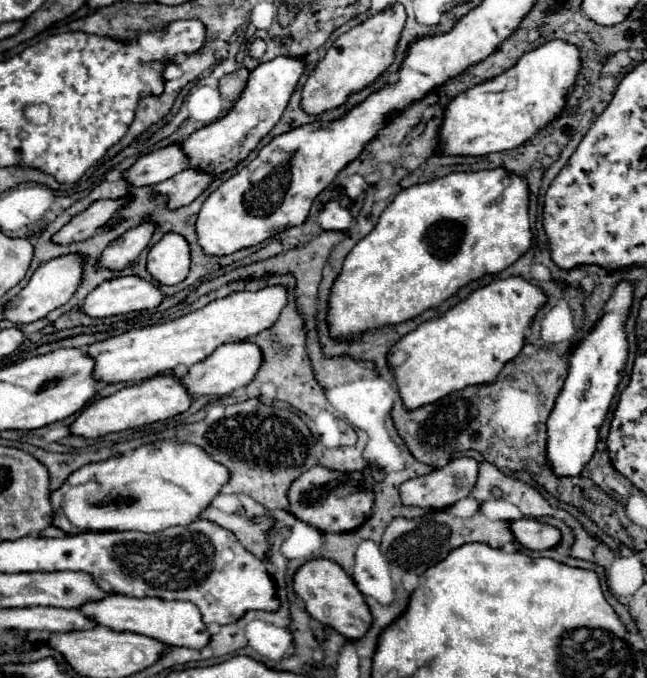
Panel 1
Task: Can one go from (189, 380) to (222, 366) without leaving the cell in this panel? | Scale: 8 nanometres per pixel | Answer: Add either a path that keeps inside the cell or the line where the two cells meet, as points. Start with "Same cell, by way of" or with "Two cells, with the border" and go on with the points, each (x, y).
Same cell, by way of (206, 381)

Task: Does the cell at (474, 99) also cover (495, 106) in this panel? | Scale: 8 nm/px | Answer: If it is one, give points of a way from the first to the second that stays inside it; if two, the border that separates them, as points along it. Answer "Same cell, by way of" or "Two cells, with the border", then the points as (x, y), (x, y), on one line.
Same cell, by way of (484, 112)

